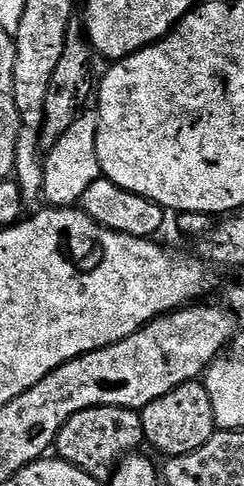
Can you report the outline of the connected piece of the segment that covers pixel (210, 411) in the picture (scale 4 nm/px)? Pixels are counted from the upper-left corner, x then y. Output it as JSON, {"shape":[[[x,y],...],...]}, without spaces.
{"shape":[[[199,379],[188,380],[182,386],[170,390],[170,394],[162,394],[162,398],[154,398],[140,412],[142,430],[147,447],[157,448],[161,457],[185,456],[210,442],[217,432],[214,406],[210,406],[210,394]]]}

